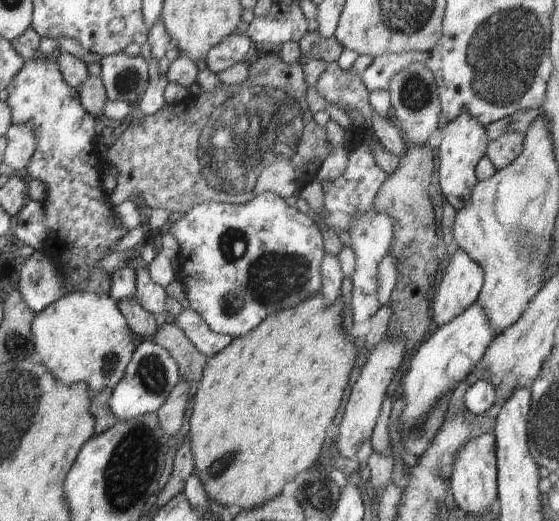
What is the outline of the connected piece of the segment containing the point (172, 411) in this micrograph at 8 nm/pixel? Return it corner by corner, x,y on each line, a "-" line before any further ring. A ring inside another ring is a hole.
180,380
170,392
162,407
156,412
159,423
171,439
180,433
184,423
184,411
190,397
190,383

